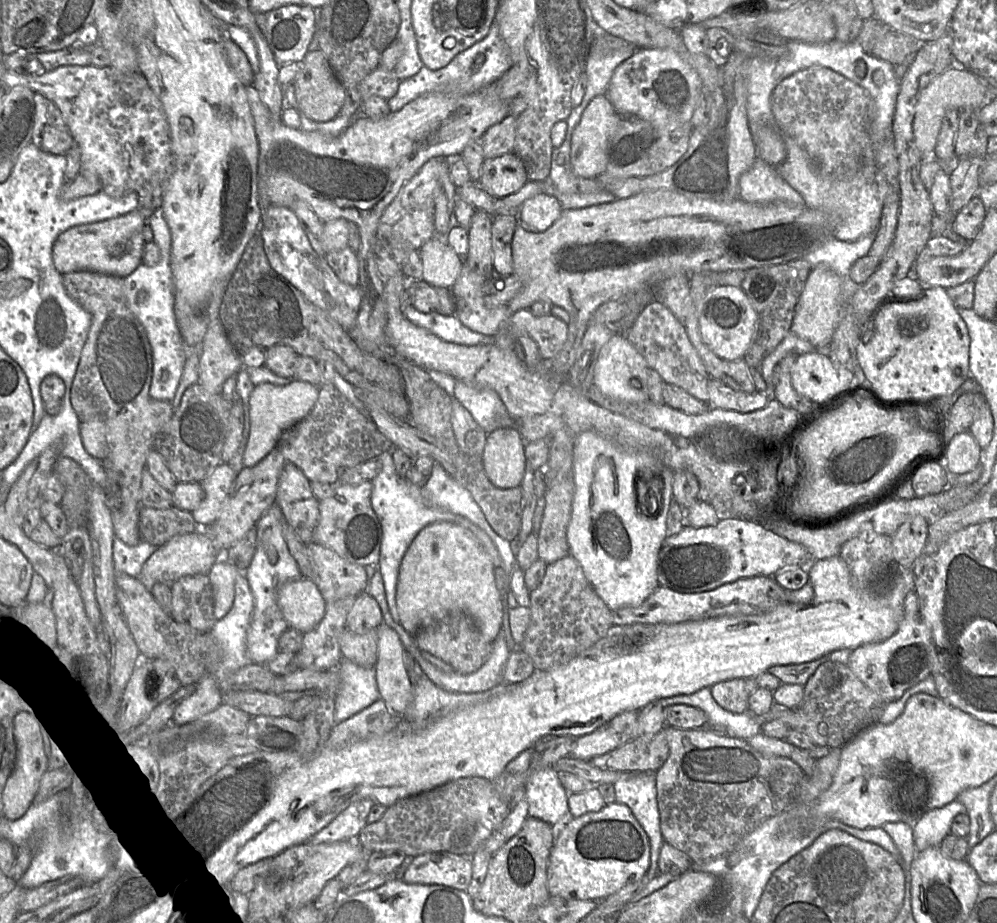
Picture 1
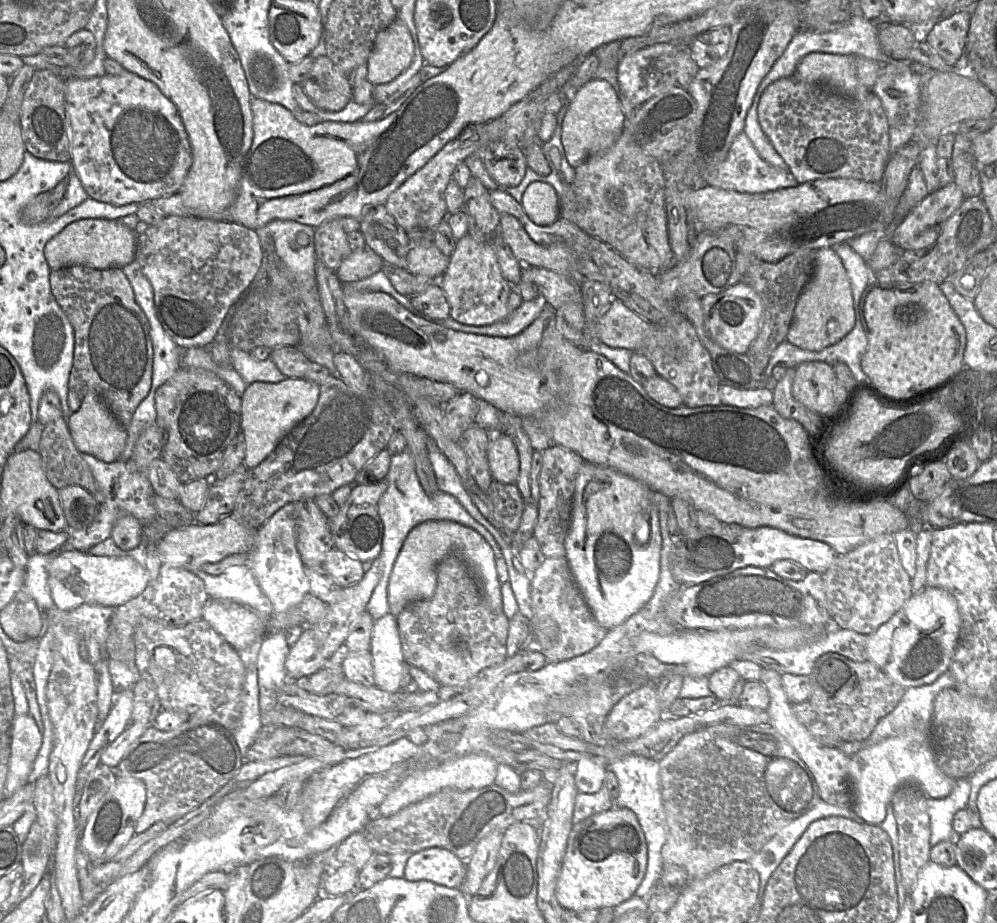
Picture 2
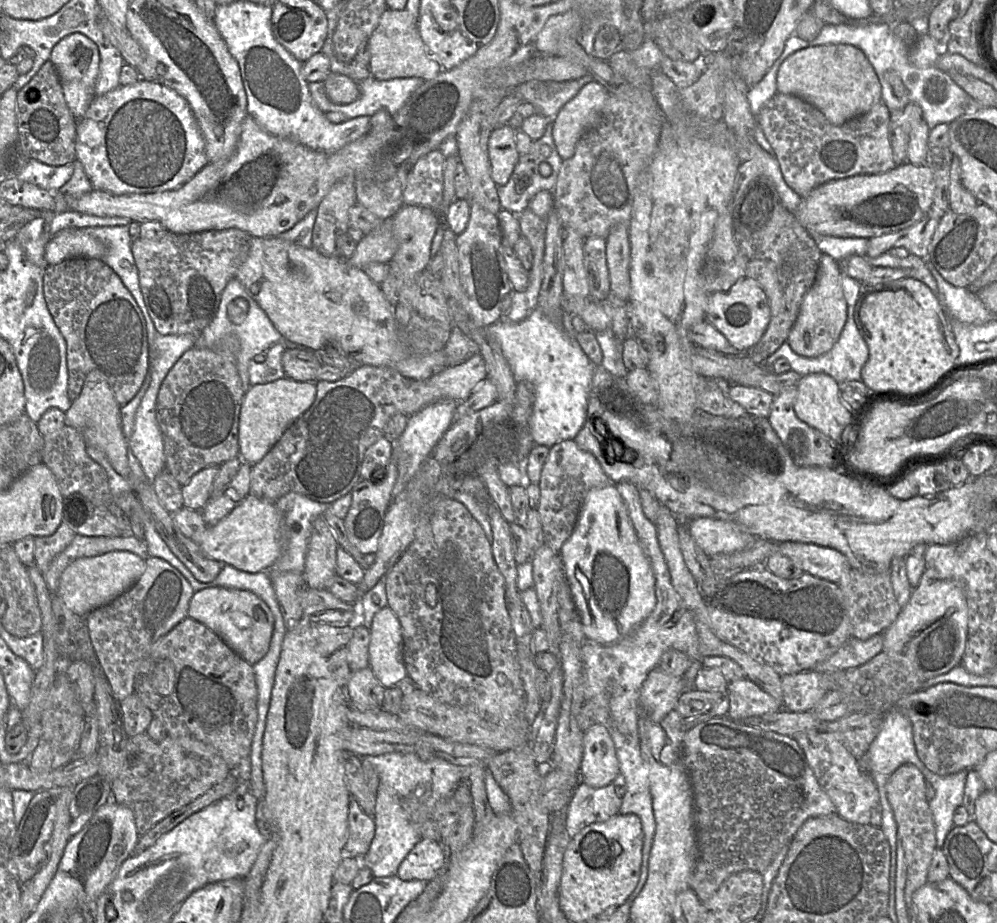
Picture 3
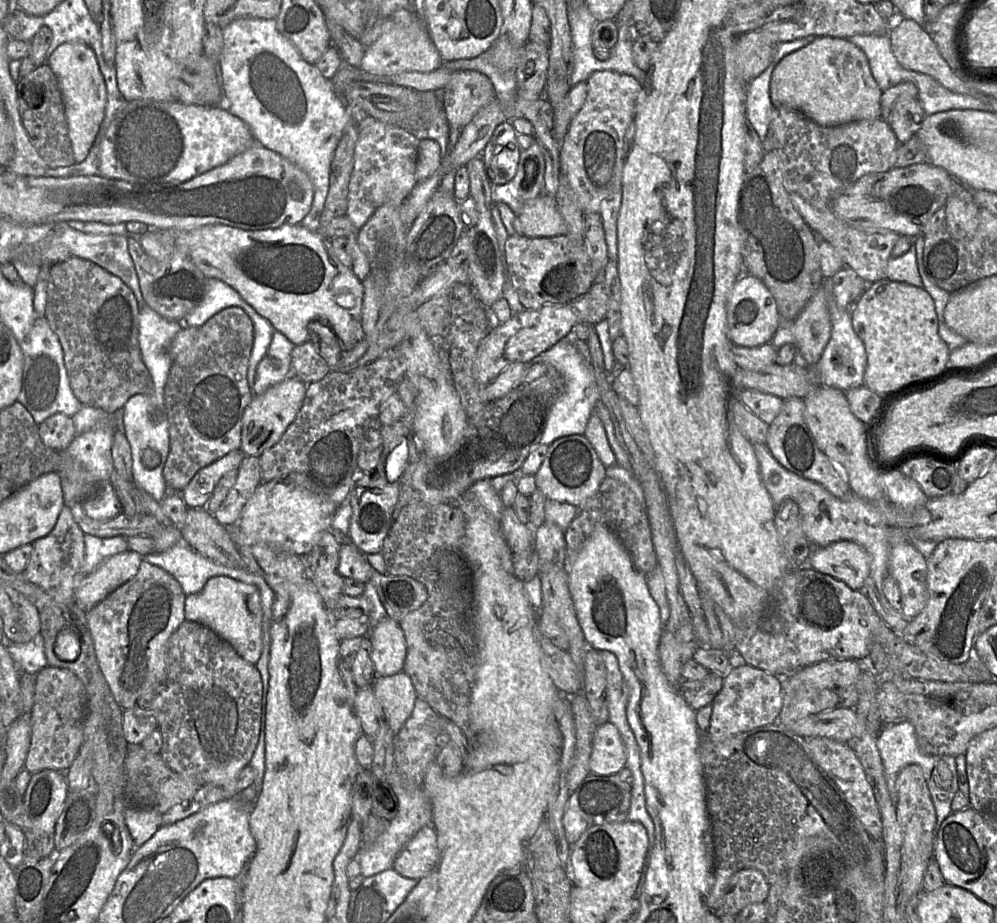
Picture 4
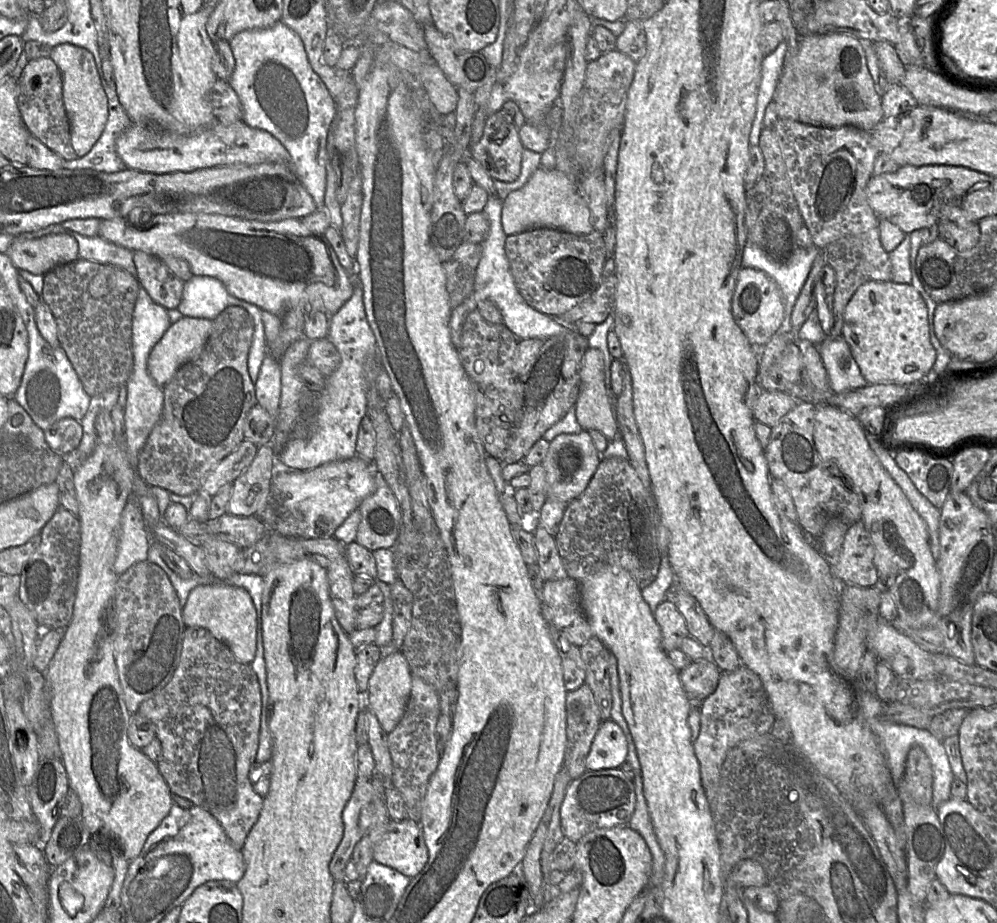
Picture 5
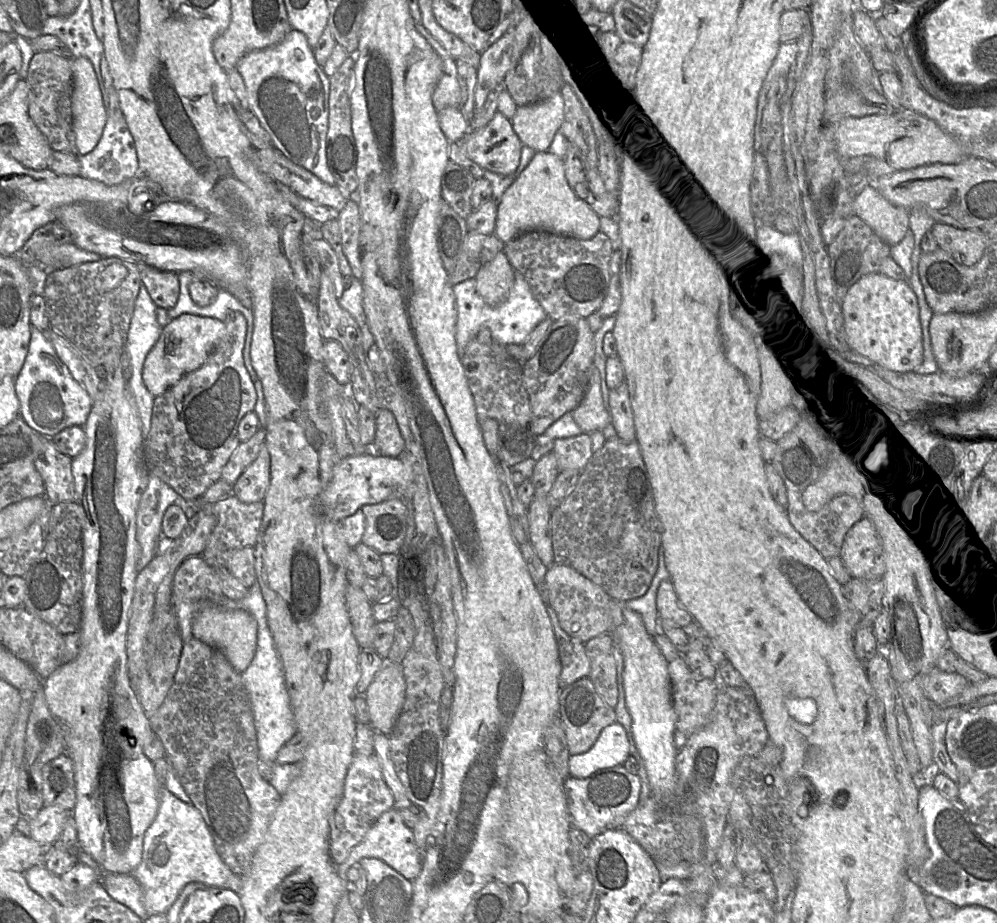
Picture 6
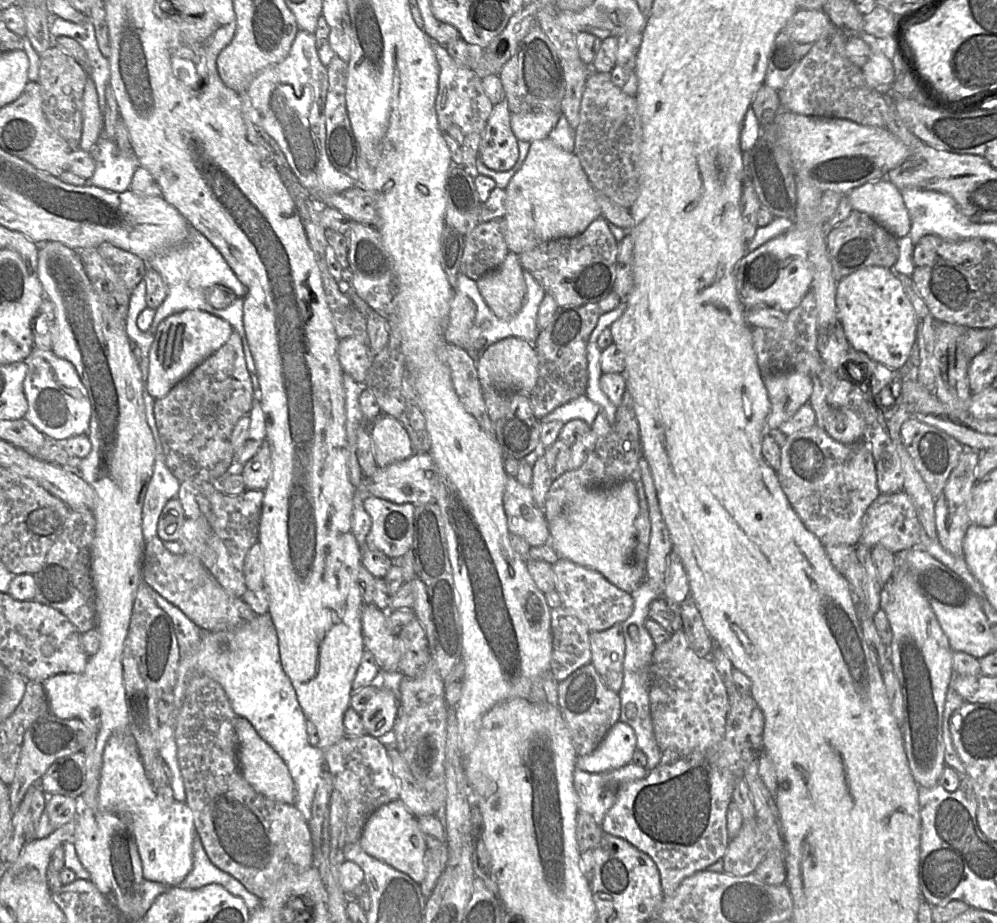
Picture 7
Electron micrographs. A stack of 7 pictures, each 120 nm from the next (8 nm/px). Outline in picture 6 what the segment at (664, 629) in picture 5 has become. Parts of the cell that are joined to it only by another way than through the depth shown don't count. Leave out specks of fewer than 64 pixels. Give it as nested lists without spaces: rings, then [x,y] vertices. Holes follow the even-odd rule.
[[[671,578],[660,583],[657,594],[657,609],[659,621],[672,620],[683,628],[694,621]]]

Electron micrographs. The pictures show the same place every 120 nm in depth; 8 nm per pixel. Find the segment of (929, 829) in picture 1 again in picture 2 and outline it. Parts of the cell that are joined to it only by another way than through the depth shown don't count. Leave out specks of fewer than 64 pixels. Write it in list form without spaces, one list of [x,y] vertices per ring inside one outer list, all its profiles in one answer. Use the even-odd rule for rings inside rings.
[[[956,779],[952,792],[945,798],[928,798],[926,809],[930,818],[930,846],[952,840],[955,832],[952,827],[954,814],[966,808],[970,793],[970,779]]]

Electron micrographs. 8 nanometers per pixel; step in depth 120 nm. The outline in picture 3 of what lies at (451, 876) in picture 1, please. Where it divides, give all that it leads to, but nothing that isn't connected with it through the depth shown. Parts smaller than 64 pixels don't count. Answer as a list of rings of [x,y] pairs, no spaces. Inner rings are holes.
[[[429,838],[420,839],[399,865],[397,875],[403,881],[429,882],[441,874],[447,865],[447,851]]]

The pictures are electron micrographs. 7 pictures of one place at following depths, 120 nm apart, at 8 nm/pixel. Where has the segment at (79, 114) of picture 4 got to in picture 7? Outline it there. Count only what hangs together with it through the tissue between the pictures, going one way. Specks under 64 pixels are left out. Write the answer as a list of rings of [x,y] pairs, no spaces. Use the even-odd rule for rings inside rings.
[[[88,76],[83,95],[83,125],[79,149],[89,152],[103,135],[104,120],[99,108],[96,85]]]

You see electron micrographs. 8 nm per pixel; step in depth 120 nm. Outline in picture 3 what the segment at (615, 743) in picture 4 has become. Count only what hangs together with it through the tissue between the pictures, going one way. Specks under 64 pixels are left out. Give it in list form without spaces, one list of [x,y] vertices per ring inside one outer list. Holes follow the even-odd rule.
[[[596,723],[584,734],[580,782],[602,788],[620,776],[615,744],[605,726]]]

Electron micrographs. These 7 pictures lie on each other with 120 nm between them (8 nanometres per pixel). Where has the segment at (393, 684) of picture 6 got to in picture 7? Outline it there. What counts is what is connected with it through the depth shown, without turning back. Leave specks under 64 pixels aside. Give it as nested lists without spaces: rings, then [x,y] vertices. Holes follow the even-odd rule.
[[[379,687],[360,714],[365,733],[380,738],[393,731],[398,708],[397,696],[391,690]]]

